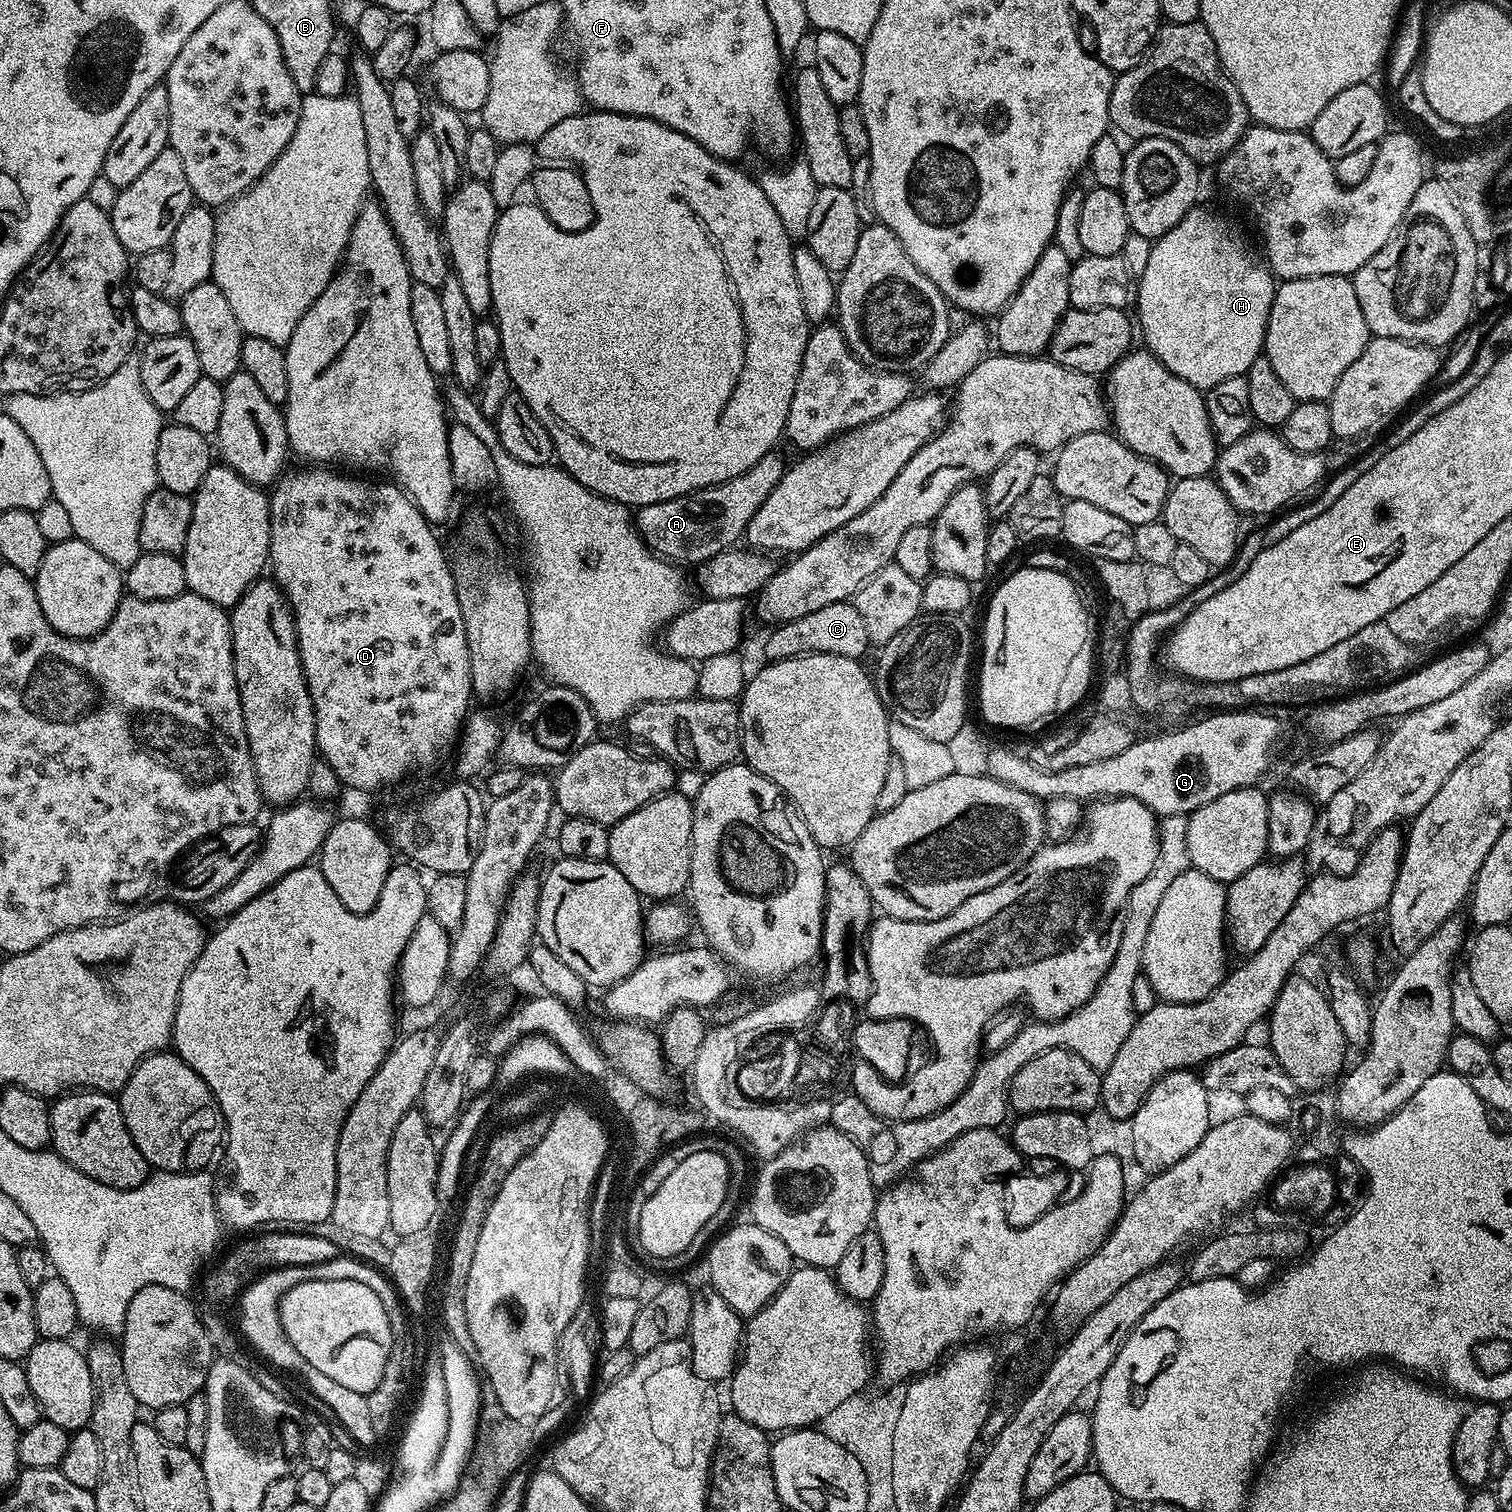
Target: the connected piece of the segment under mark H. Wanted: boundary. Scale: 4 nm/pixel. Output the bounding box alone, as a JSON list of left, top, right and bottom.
[1134,206,1278,390]

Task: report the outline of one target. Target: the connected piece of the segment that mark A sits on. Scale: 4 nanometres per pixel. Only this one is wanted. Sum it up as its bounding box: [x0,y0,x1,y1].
[634,450,786,566]

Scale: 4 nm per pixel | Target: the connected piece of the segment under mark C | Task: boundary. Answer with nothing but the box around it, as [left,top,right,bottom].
[764,600,870,661]

